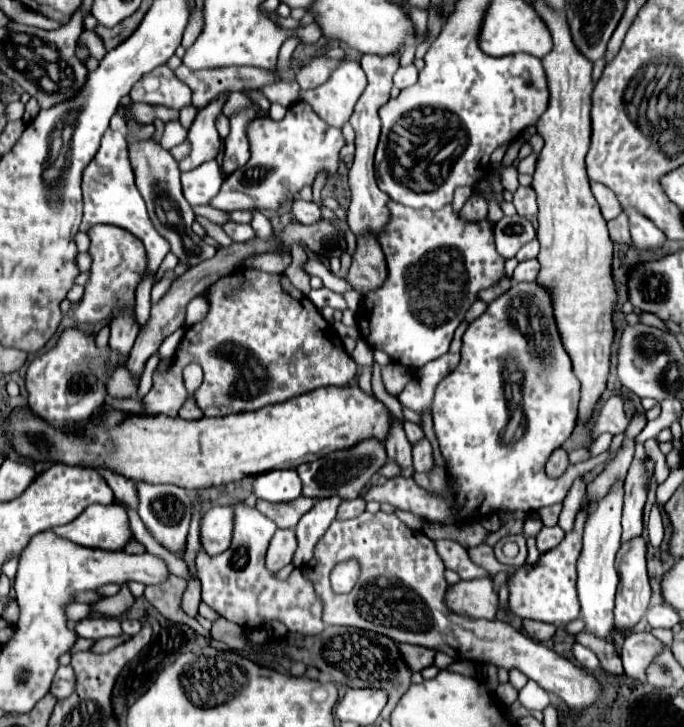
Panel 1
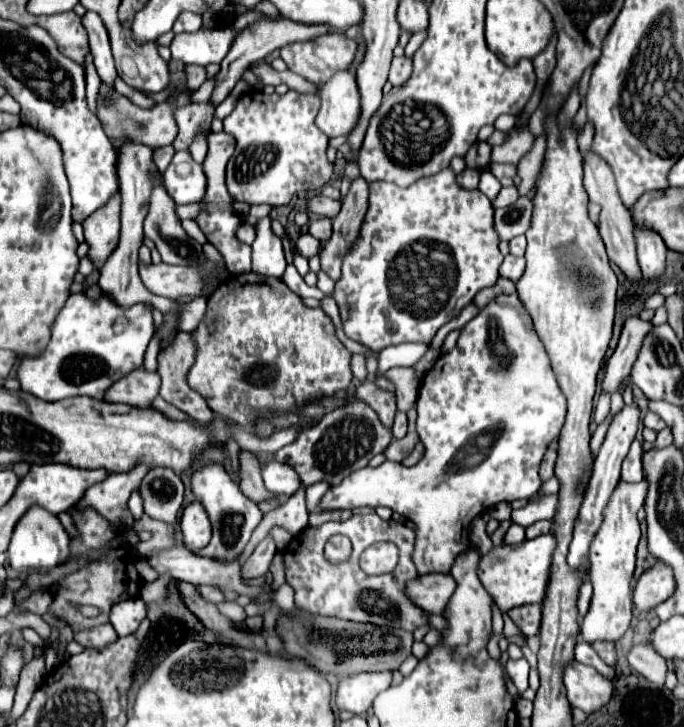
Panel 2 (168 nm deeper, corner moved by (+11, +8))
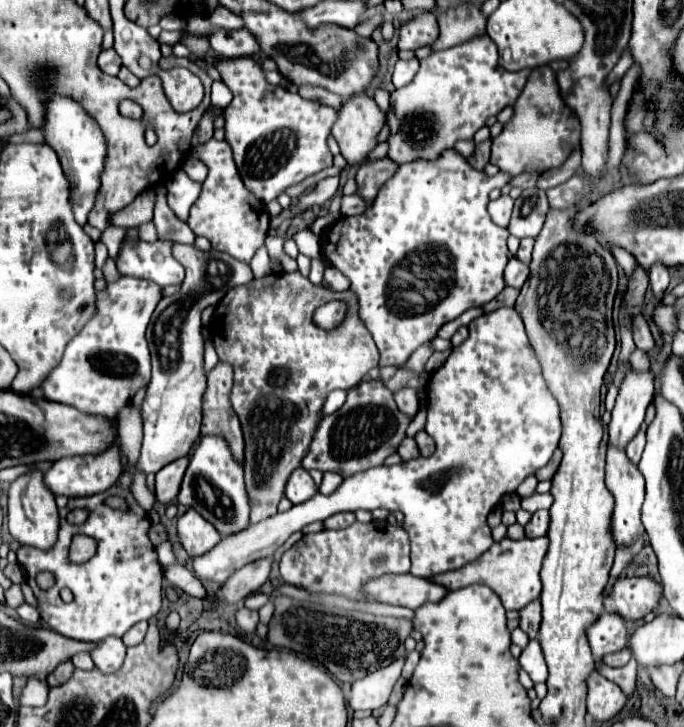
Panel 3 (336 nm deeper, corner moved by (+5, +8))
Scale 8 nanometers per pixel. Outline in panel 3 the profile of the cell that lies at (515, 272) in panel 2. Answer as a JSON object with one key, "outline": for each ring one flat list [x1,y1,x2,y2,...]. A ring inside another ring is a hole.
{"outline":[[512,257,510,261,508,261,508,265,506,265,506,271,504,271,504,281,506,281,506,285,510,285,510,287,514,287,514,289,520,289,522,285,524,285,524,281,528,279,528,265,526,263,522,263,520,259,516,259,516,257]]}

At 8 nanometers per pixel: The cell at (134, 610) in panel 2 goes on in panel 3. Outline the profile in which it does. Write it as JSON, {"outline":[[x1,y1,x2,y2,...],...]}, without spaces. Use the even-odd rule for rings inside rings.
{"outline":[[138,621,136,625,132,625,132,627,128,629,128,633,122,637,122,641,124,641,128,647,142,643,142,639,144,639,144,635,146,635,146,627,148,627,148,621]]}

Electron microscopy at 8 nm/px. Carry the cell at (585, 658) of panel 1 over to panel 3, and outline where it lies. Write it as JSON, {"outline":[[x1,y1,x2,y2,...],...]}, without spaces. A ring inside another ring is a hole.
{"outline":[[634,659,626,667,618,667,618,669,608,667,604,661,600,661,596,665,596,671,600,675,604,675,606,679,610,679,612,683,616,683,626,695,630,695,636,687,636,661]]}

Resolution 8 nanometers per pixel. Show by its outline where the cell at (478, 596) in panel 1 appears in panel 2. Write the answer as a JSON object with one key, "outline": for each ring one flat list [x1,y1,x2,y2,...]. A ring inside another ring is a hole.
{"outline":[[432,573,432,575,418,575,418,579,412,579,406,583,406,595,420,605,422,611,428,613,442,613,448,599,452,597,456,589,456,581,452,575,442,575,442,573]]}

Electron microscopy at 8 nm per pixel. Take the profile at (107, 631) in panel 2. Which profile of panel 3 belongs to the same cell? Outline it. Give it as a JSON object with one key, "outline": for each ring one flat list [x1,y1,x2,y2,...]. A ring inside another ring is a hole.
{"outline":[[106,637,104,641,96,643,96,647,92,649,90,655,100,671,110,673,122,665,124,655,126,655,126,645,120,637]]}

